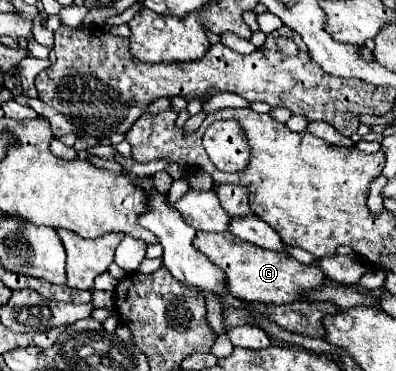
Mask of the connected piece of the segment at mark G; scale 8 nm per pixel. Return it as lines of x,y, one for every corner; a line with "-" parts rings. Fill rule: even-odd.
196,233
194,247
224,271
228,293
242,301
260,301
274,305
292,303
300,299
302,291
320,287
326,277
316,265
298,263
288,253
260,249
252,243
240,241
240,237
234,237
232,233

